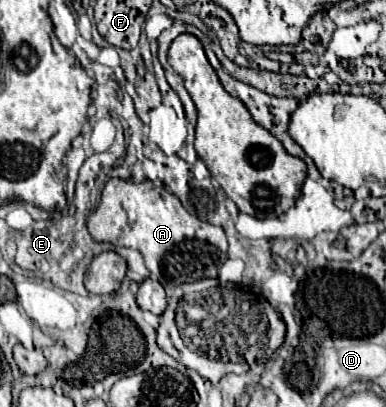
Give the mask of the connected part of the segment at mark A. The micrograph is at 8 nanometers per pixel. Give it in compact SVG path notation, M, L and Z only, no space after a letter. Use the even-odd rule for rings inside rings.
M109 179L99 207L87 219L87 229L95 241L141 251L151 277L169 287L217 277L219 267L227 259L225 231L207 221L199 221L175 195L163 187L155 187L151 181L135 185L123 179Z

